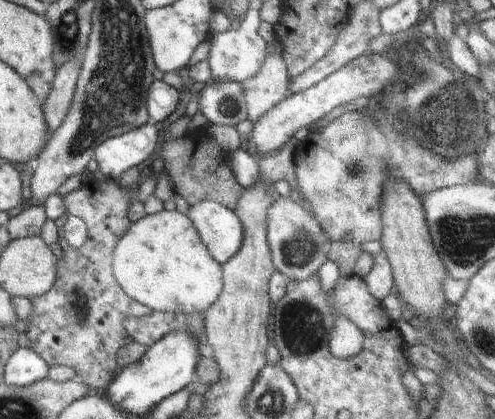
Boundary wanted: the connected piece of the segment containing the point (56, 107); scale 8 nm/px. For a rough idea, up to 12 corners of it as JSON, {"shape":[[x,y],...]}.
{"shape":[[81,59],[60,68],[42,102],[49,137],[71,108]]}

